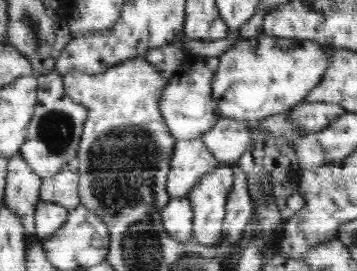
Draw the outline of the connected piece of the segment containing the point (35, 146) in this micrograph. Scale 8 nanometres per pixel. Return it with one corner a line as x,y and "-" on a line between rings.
52,71
47,75
38,74
37,78
38,105
35,106
33,119
27,126
27,136
19,153
29,163
35,175
47,179
57,175
63,166
74,163
83,134
83,124
88,118
88,109
67,97
63,75

